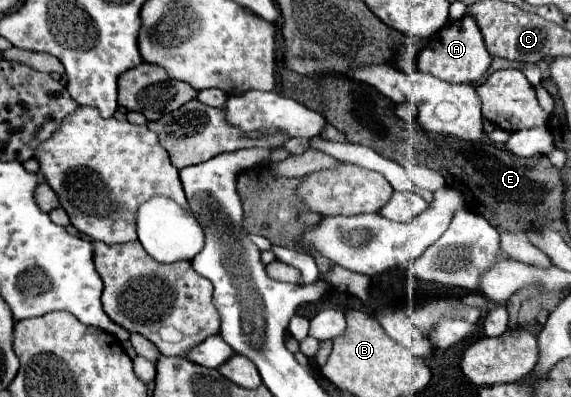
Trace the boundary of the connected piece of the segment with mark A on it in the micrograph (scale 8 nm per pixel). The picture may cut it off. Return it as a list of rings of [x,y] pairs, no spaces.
[[[464,16],[462,20],[448,22],[442,30],[438,30],[436,40],[426,46],[418,58],[418,70],[428,72],[440,80],[446,82],[476,82],[484,76],[484,72],[490,68],[492,56],[484,46],[482,32],[474,20],[474,16]]]

